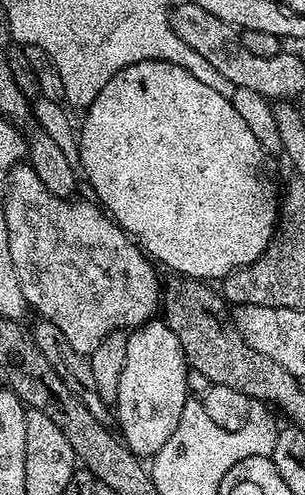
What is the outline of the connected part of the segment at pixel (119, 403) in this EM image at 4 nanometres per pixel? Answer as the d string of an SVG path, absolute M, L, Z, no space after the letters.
M152 321L136 327L127 336L127 348L125 349L125 370L121 373L121 389L117 393L113 404L114 410L119 415L118 434L122 442L134 455L140 457L153 457L173 437L173 429L177 429L177 421L181 421L181 413L185 409L189 392L187 390L187 358L181 349L181 341L173 333L173 329L167 327L166 322Z

